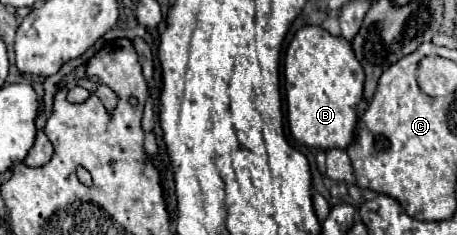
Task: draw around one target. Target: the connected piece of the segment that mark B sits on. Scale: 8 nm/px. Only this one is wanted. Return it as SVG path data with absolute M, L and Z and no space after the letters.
M315 25L299 29L285 53L287 123L293 139L319 151L347 149L355 139L363 81L363 67L343 37L333 37L329 31Z

